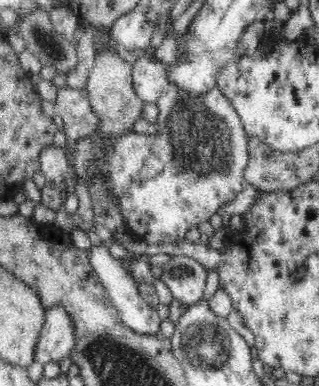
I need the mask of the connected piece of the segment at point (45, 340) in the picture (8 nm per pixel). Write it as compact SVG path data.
M62 305L49 306L34 349L35 362L43 366L51 362L60 363L65 357L71 357L75 344L77 336L73 318Z

